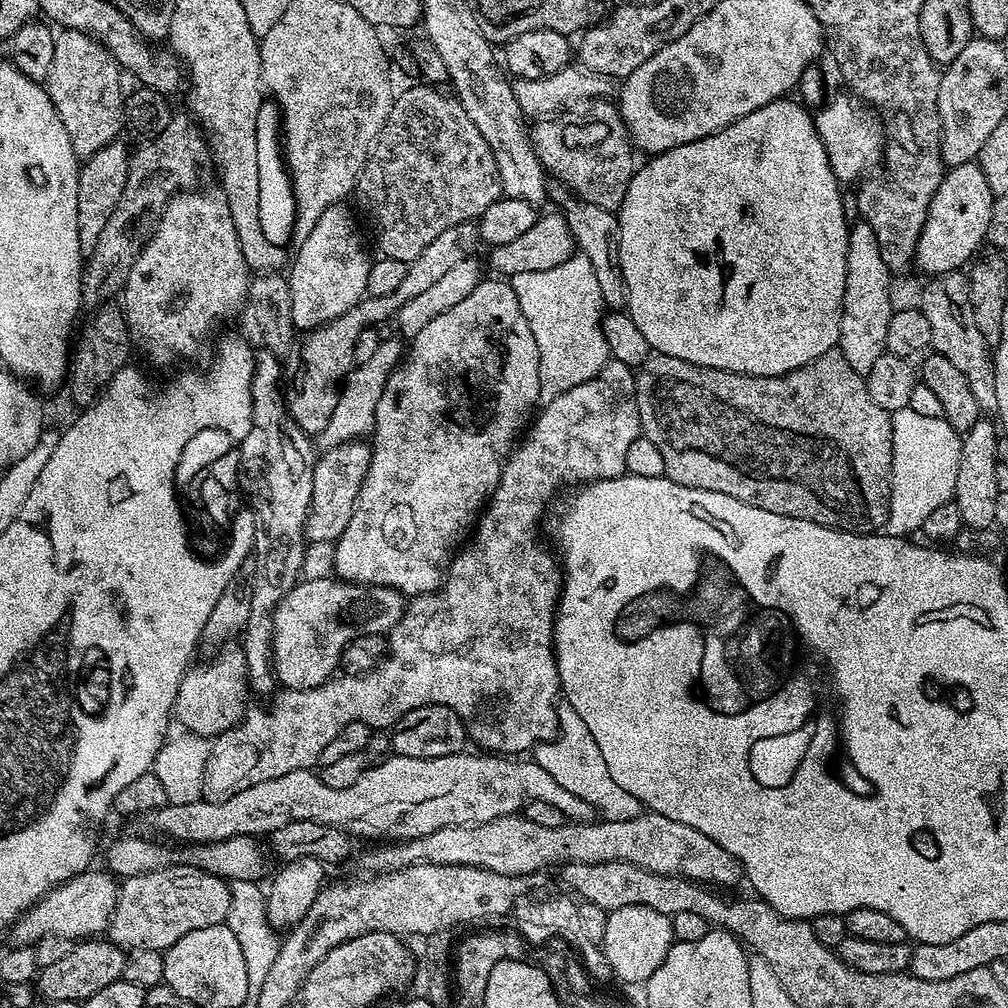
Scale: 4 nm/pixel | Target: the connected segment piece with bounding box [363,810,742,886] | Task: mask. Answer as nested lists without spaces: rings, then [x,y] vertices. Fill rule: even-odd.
[[[641,811],[629,820],[597,819],[590,824],[566,822],[557,828],[538,826],[522,814],[500,816],[485,824],[474,826],[446,826],[434,834],[419,836],[417,840],[392,842],[389,848],[376,848],[364,856],[364,872],[379,874],[402,870],[415,864],[442,866],[478,866],[506,874],[528,878],[539,868],[551,864],[601,864],[602,862],[630,862],[647,872],[663,876],[685,876],[703,885],[741,883],[742,869],[734,854],[726,854],[714,838],[706,838],[702,830],[674,822],[657,812]]]

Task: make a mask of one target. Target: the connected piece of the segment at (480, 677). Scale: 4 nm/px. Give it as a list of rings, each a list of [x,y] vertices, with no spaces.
[[[609,359],[596,377],[590,382],[582,382],[582,386],[574,386],[574,390],[566,390],[566,394],[558,394],[558,398],[547,401],[539,409],[538,415],[527,425],[522,439],[513,447],[512,454],[504,463],[504,469],[500,475],[500,481],[492,491],[482,515],[474,528],[474,535],[457,551],[452,558],[452,564],[448,567],[443,584],[424,596],[413,596],[407,601],[402,618],[392,627],[386,636],[386,655],[376,667],[369,672],[363,672],[357,676],[337,675],[327,680],[322,686],[310,690],[280,690],[275,693],[273,708],[249,707],[244,713],[244,719],[236,727],[226,730],[222,735],[211,741],[208,750],[208,761],[204,771],[204,795],[206,800],[225,800],[234,798],[238,790],[246,790],[250,786],[258,786],[258,782],[270,782],[270,778],[282,778],[282,774],[290,774],[294,770],[303,768],[312,770],[320,763],[320,755],[326,746],[330,746],[331,740],[350,722],[366,722],[373,730],[388,730],[393,724],[397,724],[404,715],[418,706],[437,704],[438,706],[450,706],[458,718],[462,718],[464,728],[468,732],[468,739],[474,745],[481,744],[481,749],[492,754],[524,754],[538,744],[546,744],[555,740],[560,730],[560,714],[556,696],[561,695],[560,679],[558,678],[558,666],[556,665],[556,649],[554,647],[554,630],[556,629],[556,606],[560,603],[560,590],[562,587],[562,568],[557,557],[552,556],[540,545],[536,537],[536,531],[540,528],[540,519],[552,500],[552,495],[563,484],[576,484],[591,482],[594,480],[609,480],[615,476],[625,475],[626,453],[630,445],[641,435],[640,415],[638,414],[638,402],[636,401],[636,372],[626,367],[622,362]]]

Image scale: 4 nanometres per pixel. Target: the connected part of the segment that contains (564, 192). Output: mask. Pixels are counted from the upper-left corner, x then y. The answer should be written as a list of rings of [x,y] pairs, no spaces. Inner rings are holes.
[[[556,186],[550,192],[551,203],[564,213],[568,228],[572,232],[577,249],[594,266],[594,274],[598,278],[598,286],[602,286],[602,298],[605,305],[612,310],[625,307],[628,291],[620,269],[620,217],[610,210],[602,210],[602,206],[594,206],[594,202],[581,200],[579,196],[563,186]]]

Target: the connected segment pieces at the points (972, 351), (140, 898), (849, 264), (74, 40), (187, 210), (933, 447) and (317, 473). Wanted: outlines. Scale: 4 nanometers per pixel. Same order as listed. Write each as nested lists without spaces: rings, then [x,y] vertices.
[[[963,271],[947,272],[941,276],[931,277],[927,283],[918,301],[918,307],[930,321],[931,347],[939,355],[950,358],[950,362],[954,362],[954,366],[962,370],[966,382],[970,382],[970,390],[978,402],[981,413],[998,413],[998,386],[994,386],[994,360],[990,355],[990,345],[984,341],[982,330],[978,330],[978,325],[974,323],[974,306],[970,298],[967,275]]]
[[[173,862],[168,868],[156,869],[125,879],[119,885],[116,909],[106,929],[107,939],[125,950],[164,952],[190,930],[225,923],[231,904],[229,881],[204,872],[187,862]]]
[[[863,222],[853,223],[848,233],[848,253],[846,254],[846,290],[842,306],[842,322],[840,323],[840,342],[838,351],[850,362],[850,366],[860,376],[867,377],[868,371],[878,362],[878,358],[886,351],[886,330],[890,327],[890,318],[894,311],[892,304],[892,280],[886,262],[882,262],[882,250],[878,248],[878,238],[874,238],[874,230]]]
[[[61,31],[56,38],[54,58],[50,62],[50,74],[46,87],[50,94],[50,102],[54,102],[54,110],[58,110],[58,118],[62,118],[62,126],[66,126],[66,135],[70,137],[70,146],[74,146],[77,158],[87,158],[98,154],[102,146],[113,143],[120,132],[120,127],[125,127],[124,97],[126,88],[120,85],[122,69],[116,59],[109,54],[91,36],[85,32]]]
[[[201,190],[176,193],[156,221],[144,249],[136,256],[134,266],[122,289],[122,311],[128,323],[133,345],[160,368],[168,368],[179,360],[192,360],[204,348],[216,320],[224,320],[245,307],[248,298],[250,269],[230,218],[230,206],[223,195]]]
[[[903,408],[897,412],[891,413],[892,418],[892,489],[890,490],[890,506],[888,507],[888,523],[886,525],[887,535],[911,537],[911,532],[919,533],[924,527],[926,518],[930,518],[930,513],[938,510],[938,506],[949,503],[955,497],[956,483],[958,482],[958,462],[962,462],[962,436],[954,430],[954,426],[950,426],[950,422],[946,422],[943,416],[938,418],[930,418],[923,414],[917,414],[916,411],[909,408]]]
[[[363,439],[347,440],[336,448],[329,448],[314,466],[314,494],[304,523],[304,539],[308,542],[335,542],[354,514],[362,482],[372,457],[371,447]]]

